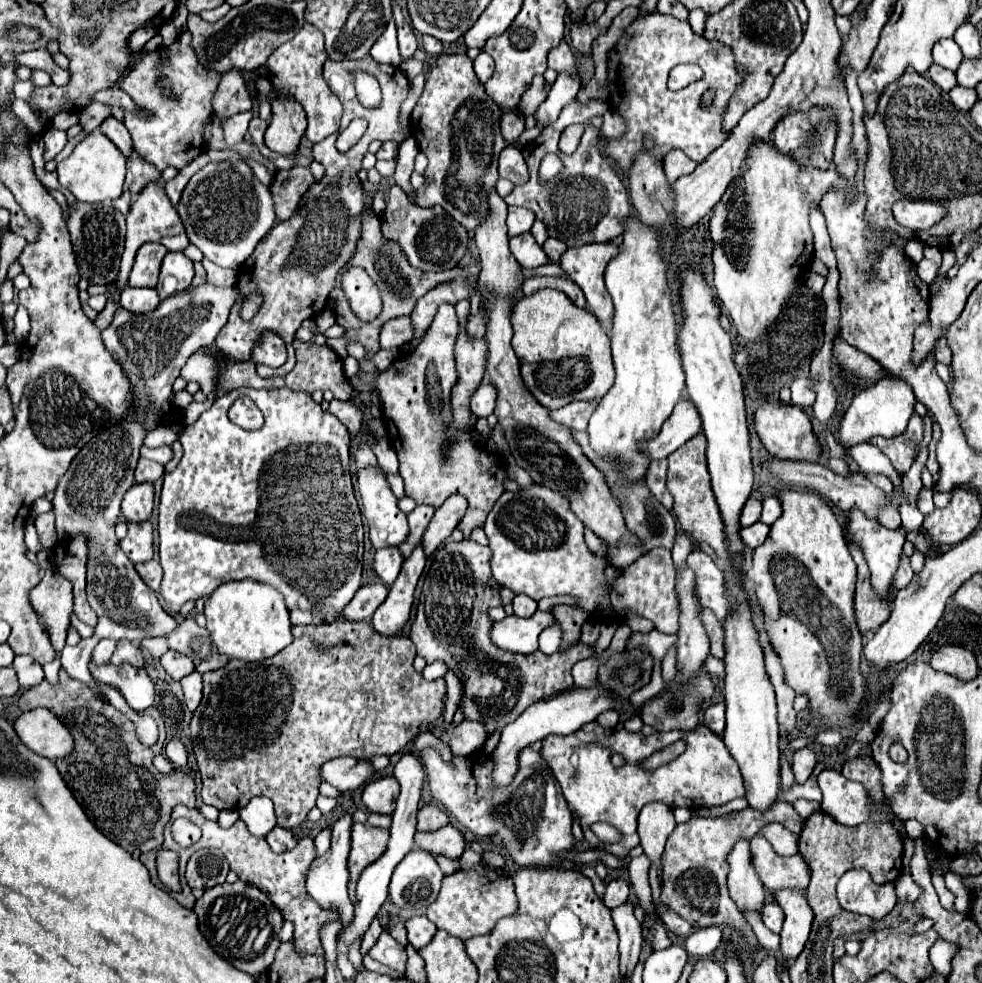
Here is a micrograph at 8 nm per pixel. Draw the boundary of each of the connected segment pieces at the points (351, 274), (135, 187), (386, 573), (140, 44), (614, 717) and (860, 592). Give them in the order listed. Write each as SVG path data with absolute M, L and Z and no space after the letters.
M352 267L350 271L346 271L342 277L342 285L356 317L360 317L362 321L372 321L380 315L382 307L380 289L364 269Z
M132 151L132 155L128 157L128 173L126 173L126 187L136 195L140 193L140 189L150 183L150 181L158 181L160 179L160 171L156 171L156 167L152 167L146 159L140 159L140 155L136 155Z
M384 547L384 549L376 551L374 571L384 581L384 585L390 587L394 583L394 579L400 573L402 561L404 561L404 555L400 555L400 549L398 547Z
M153 27L141 28L131 34L127 47L131 52L139 52L144 48L144 45L154 35L158 33L157 29Z
M616 710L606 711L600 714L596 721L601 723L602 727L615 728L619 722L619 714Z
M848 545L850 553L858 565L858 581L856 581L856 593L854 593L854 615L856 615L856 625L860 627L862 635L868 635L870 631L878 629L890 615L890 605L882 603L872 587L870 587L870 571L864 561L864 555L858 547Z

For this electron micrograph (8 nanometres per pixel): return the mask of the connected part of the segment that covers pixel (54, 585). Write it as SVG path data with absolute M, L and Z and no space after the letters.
M48 569L42 573L42 581L30 591L30 603L32 609L46 621L50 641L56 653L60 653L64 649L66 629L70 625L72 583L56 569Z

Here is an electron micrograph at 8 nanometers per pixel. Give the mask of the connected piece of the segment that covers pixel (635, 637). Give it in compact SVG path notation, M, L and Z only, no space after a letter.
M650 631L650 633L632 633L626 641L626 649L636 649L642 647L646 649L654 661L662 661L668 653L668 649L674 645L676 635L664 635L660 631Z

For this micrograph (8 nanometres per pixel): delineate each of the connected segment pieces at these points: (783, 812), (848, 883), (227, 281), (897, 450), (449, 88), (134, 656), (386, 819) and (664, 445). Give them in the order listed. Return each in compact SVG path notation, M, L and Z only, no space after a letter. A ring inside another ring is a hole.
M776 801L768 811L754 811L748 807L738 813L728 813L728 817L726 815L716 819L698 817L698 819L690 819L688 823L676 825L672 835L668 837L666 851L662 855L662 871L664 871L662 901L670 909L674 909L682 919L692 923L694 929L702 929L710 925L734 925L736 929L744 931L750 945L758 945L752 927L748 927L746 919L742 917L736 903L728 895L726 855L738 837L752 839L764 825L774 821L788 827L796 837L804 829L804 819L800 819L794 807L786 801Z
M852 869L838 881L838 901L844 909L882 919L896 905L896 891L892 883L872 883L868 871Z
M202 259L202 265L208 273L208 283L212 285L218 285L218 287L228 287L228 285L234 285L238 281L238 271L228 271L228 269L222 269L222 267L216 267L216 263L212 263L210 259Z
M918 413L912 415L908 429L894 439L886 439L886 437L874 437L870 439L872 445L876 445L894 465L894 469L898 469L898 473L906 473L912 465L912 457L916 451L916 445L922 441L924 437L924 423L922 417Z
M438 55L436 65L430 67L426 77L426 87L412 111L414 137L420 145L420 151L428 157L430 165L424 171L428 185L418 189L418 205L434 207L442 205L448 215L452 215L466 231L476 231L480 223L488 217L488 195L494 191L498 181L498 155L508 145L500 135L500 113L502 109L486 95L484 85L478 81L472 59L468 55Z
M122 639L118 641L116 650L114 651L110 662L115 665L120 665L128 661L136 667L142 667L144 665L144 659L142 659L142 651L136 643L132 643L129 640Z
M370 813L370 815L368 815L368 825L389 829L391 822L392 818L390 815L381 815L377 813Z
M680 401L672 415L662 425L660 433L654 439L640 441L640 451L646 453L648 459L666 459L672 451L684 445L700 431L700 415L692 401Z

